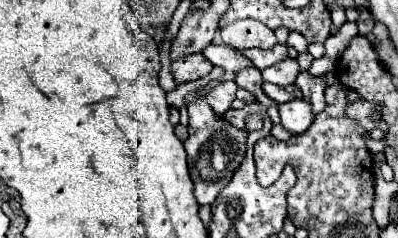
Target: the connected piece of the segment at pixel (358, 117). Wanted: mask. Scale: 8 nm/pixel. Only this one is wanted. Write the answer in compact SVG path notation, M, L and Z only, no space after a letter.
M357 100L357 102L349 102L347 104L347 116L357 124L357 126L361 126L363 130L367 130L367 132L371 132L373 128L375 128L375 122L371 122L369 120L369 114L375 110L375 106L371 106L371 102L367 102L367 100Z

